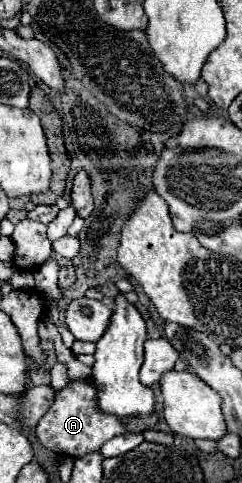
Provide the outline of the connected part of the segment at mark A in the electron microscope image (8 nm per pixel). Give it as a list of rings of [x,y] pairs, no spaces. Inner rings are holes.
[[[81,378],[81,380],[69,380],[69,384],[55,394],[55,402],[49,408],[49,412],[43,416],[43,420],[37,424],[35,434],[39,444],[55,452],[57,456],[81,458],[85,454],[99,452],[105,440],[111,440],[113,436],[123,436],[129,432],[145,432],[155,428],[157,422],[159,422],[157,412],[135,418],[121,418],[101,412],[97,402],[97,386],[93,384],[91,378]]]

